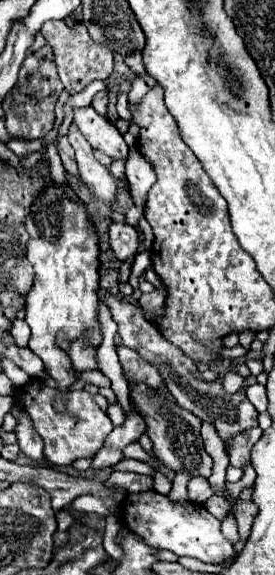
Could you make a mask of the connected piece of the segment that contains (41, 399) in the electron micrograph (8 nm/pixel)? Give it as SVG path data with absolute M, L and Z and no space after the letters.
M33 378L29 384L19 388L21 406L29 414L35 430L45 442L45 460L51 466L69 466L79 458L93 458L103 446L103 438L113 430L114 426L107 414L91 400L91 396L85 390L75 390L67 394L65 412L57 412L53 408L57 390L45 386L41 380Z

